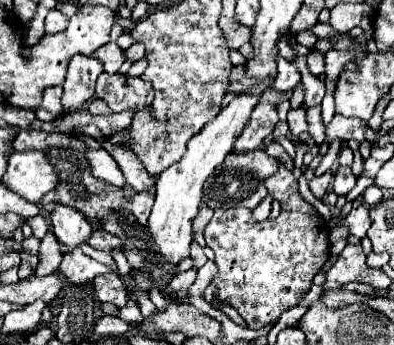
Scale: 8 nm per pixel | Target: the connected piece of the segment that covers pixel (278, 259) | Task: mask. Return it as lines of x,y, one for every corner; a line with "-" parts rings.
281,166
279,174
267,178
265,186
281,204
279,218
273,222
253,222
249,210
229,208
215,210
205,228
205,240
215,252
219,272
205,288
203,298
211,304
215,304
217,298
233,306
249,328
263,328
287,308
295,306
297,294
309,290
311,276
317,274
329,258
329,226
313,206
301,198
293,172

